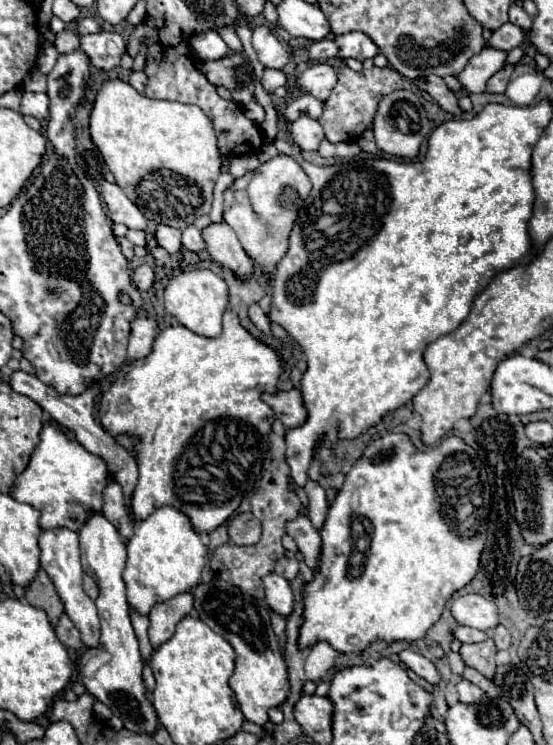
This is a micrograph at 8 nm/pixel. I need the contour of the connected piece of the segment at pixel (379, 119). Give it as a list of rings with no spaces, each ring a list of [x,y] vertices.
[[[389,94],[379,102],[379,108],[373,116],[373,132],[375,132],[375,142],[377,148],[391,154],[391,156],[399,156],[399,158],[415,158],[419,154],[419,146],[423,136],[417,132],[411,134],[403,134],[393,118],[391,118],[391,106],[393,102],[399,100],[399,94]]]

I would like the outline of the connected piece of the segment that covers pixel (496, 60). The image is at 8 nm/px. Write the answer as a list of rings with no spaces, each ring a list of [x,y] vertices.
[[[485,46],[479,54],[475,54],[469,64],[465,66],[465,70],[457,76],[463,84],[463,88],[473,94],[473,92],[485,92],[485,84],[487,80],[505,66],[505,58],[507,52],[505,50],[497,50],[493,46]]]

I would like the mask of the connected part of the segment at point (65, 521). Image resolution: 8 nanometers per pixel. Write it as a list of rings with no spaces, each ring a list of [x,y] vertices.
[[[47,420],[39,432],[39,444],[33,450],[31,462],[17,476],[11,496],[17,502],[31,504],[41,512],[41,530],[69,528],[79,532],[91,512],[101,512],[103,488],[111,482],[111,472],[101,456],[89,454],[75,438],[73,430],[59,422]]]

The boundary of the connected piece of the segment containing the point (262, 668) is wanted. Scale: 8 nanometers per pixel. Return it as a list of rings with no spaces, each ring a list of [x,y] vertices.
[[[213,578],[207,584],[201,582],[191,590],[191,594],[195,596],[193,616],[197,616],[211,630],[221,634],[237,652],[235,672],[229,678],[229,686],[239,700],[245,720],[263,726],[269,720],[267,710],[271,706],[279,706],[289,696],[287,666],[285,660],[281,660],[279,642],[271,628],[271,616],[267,612],[267,606],[221,578]]]

